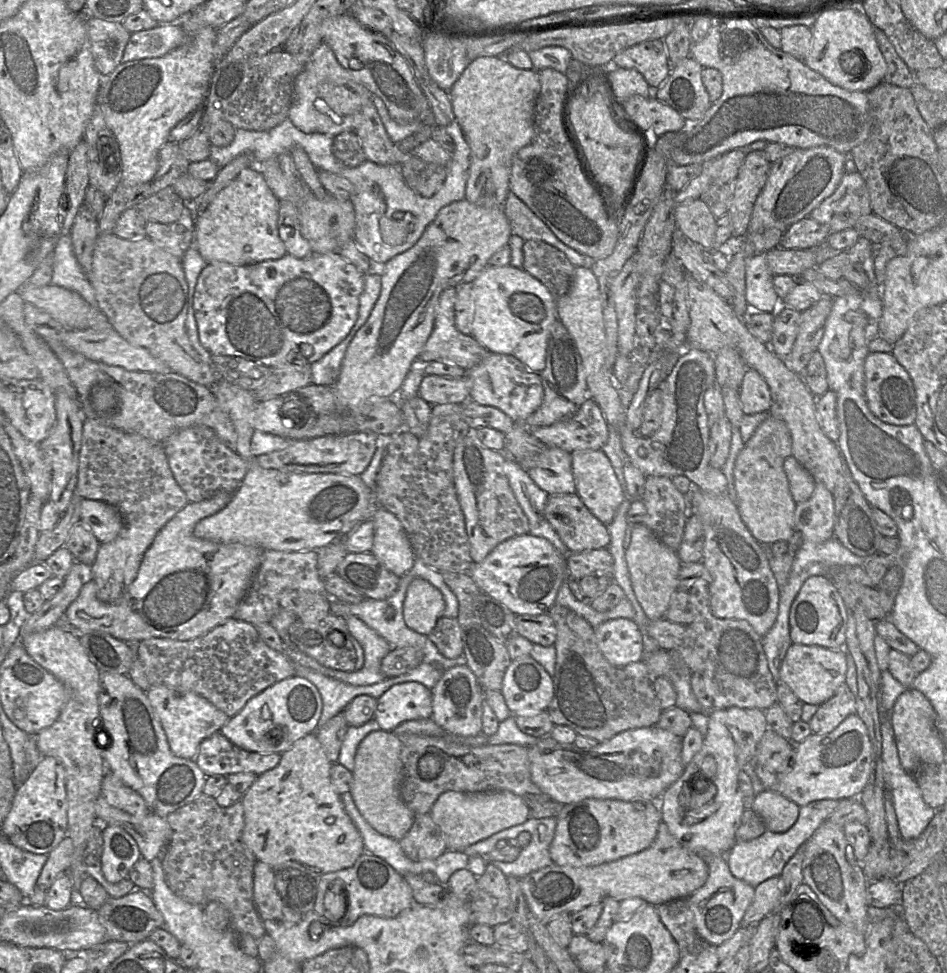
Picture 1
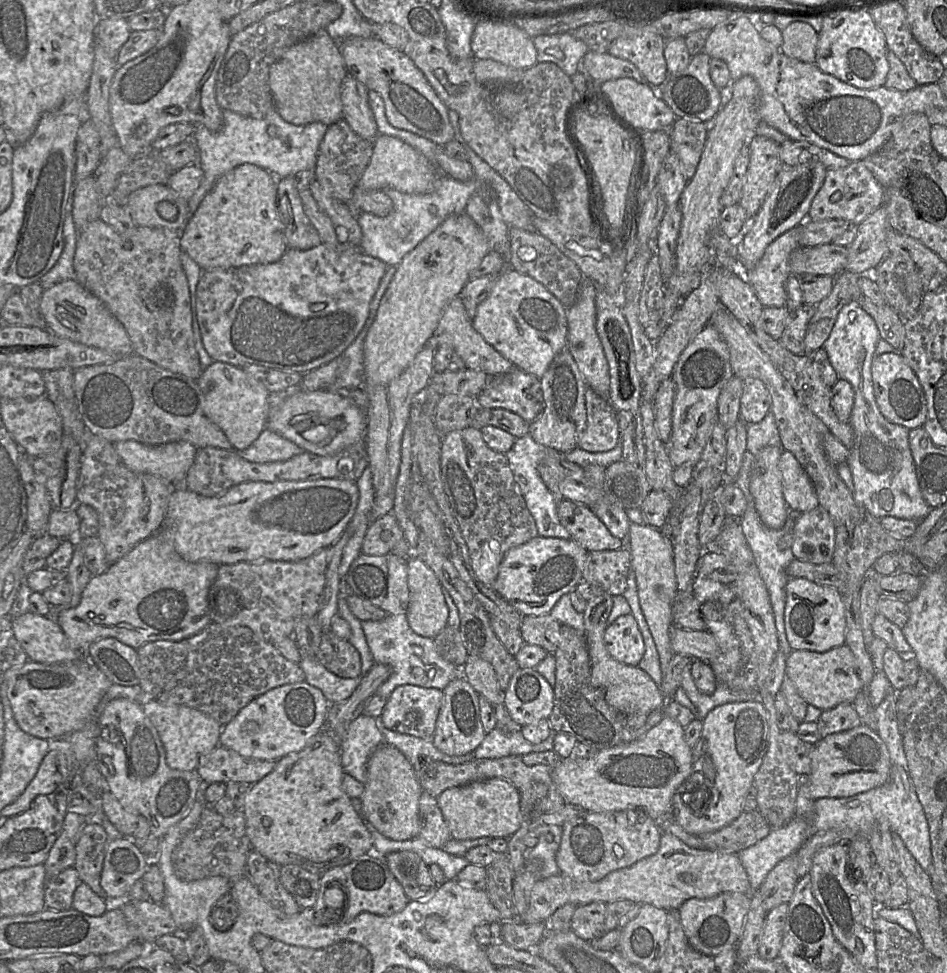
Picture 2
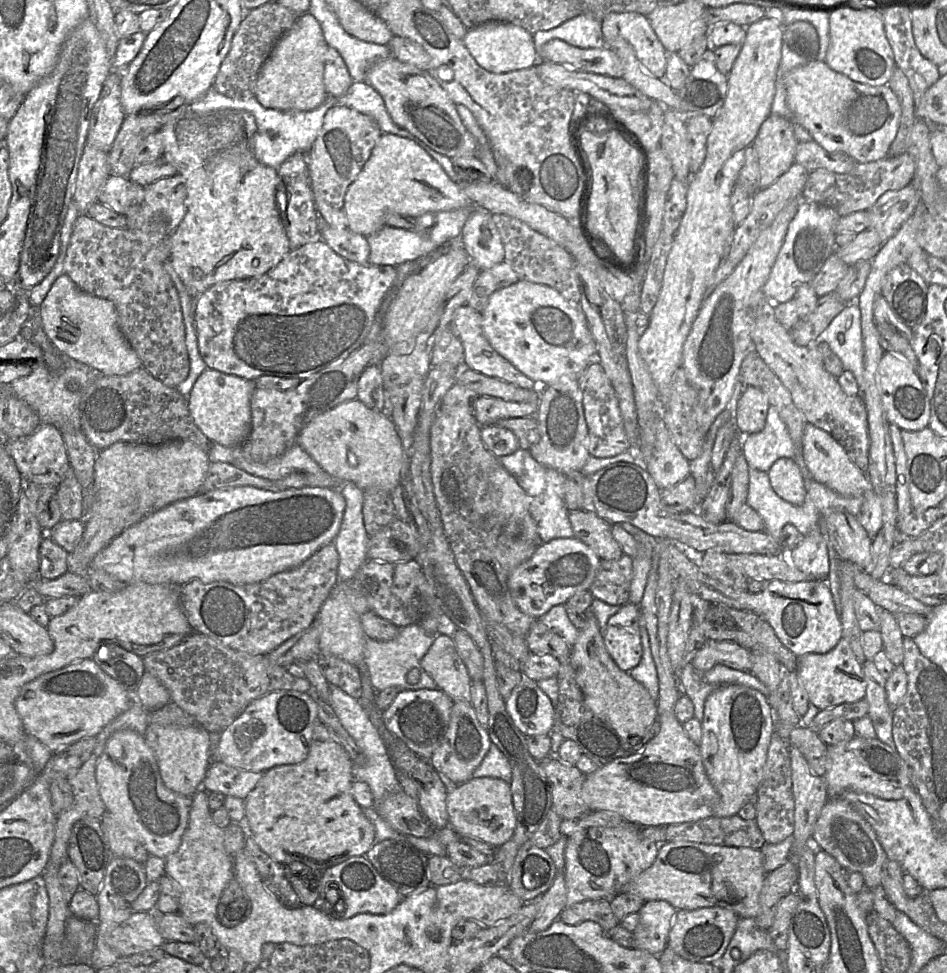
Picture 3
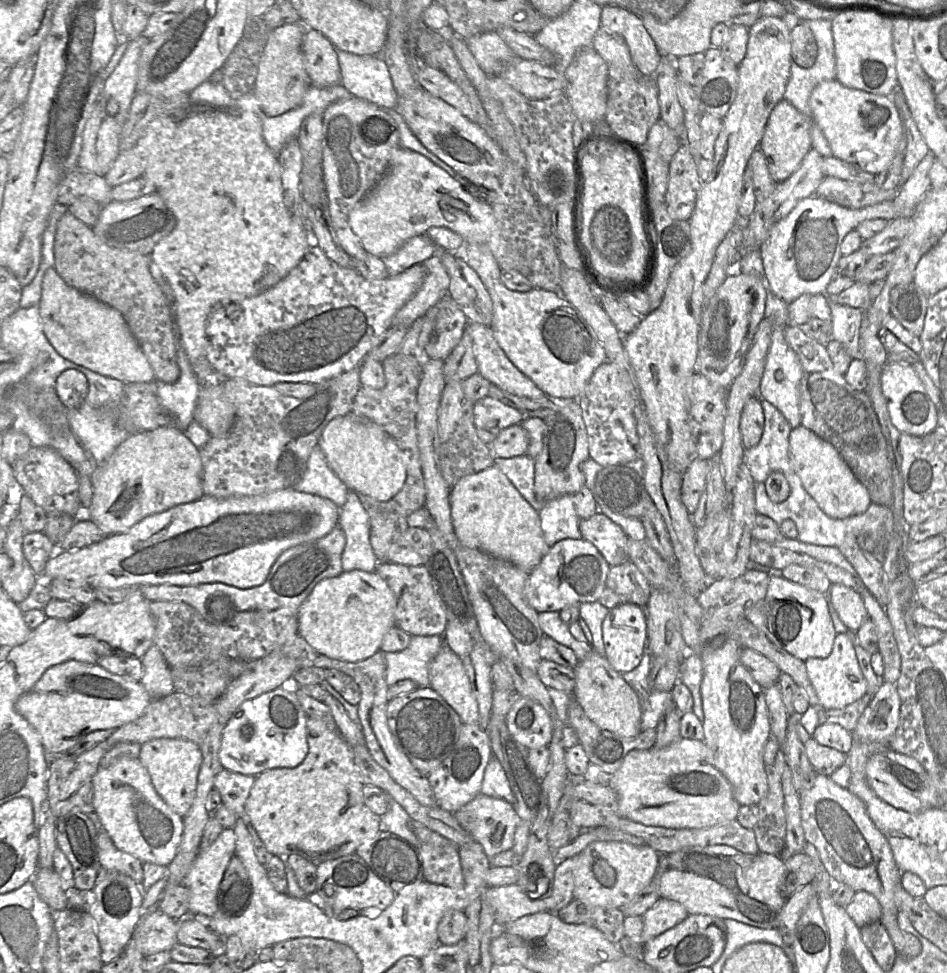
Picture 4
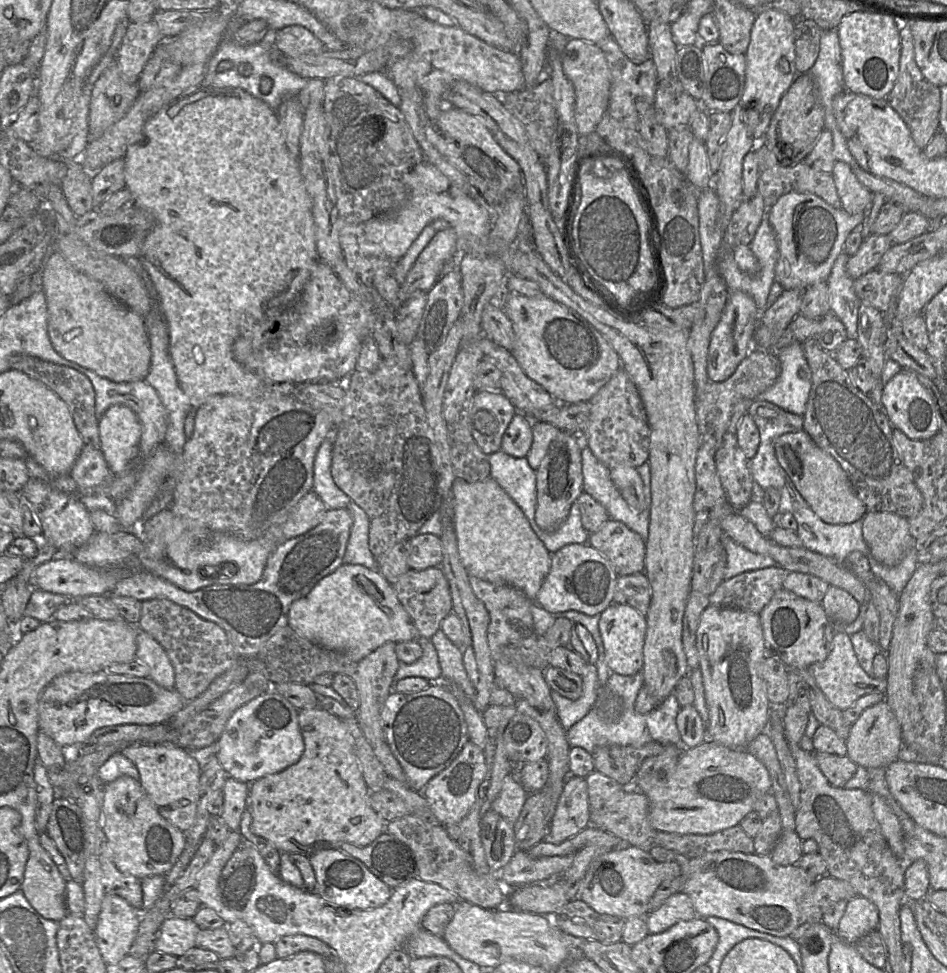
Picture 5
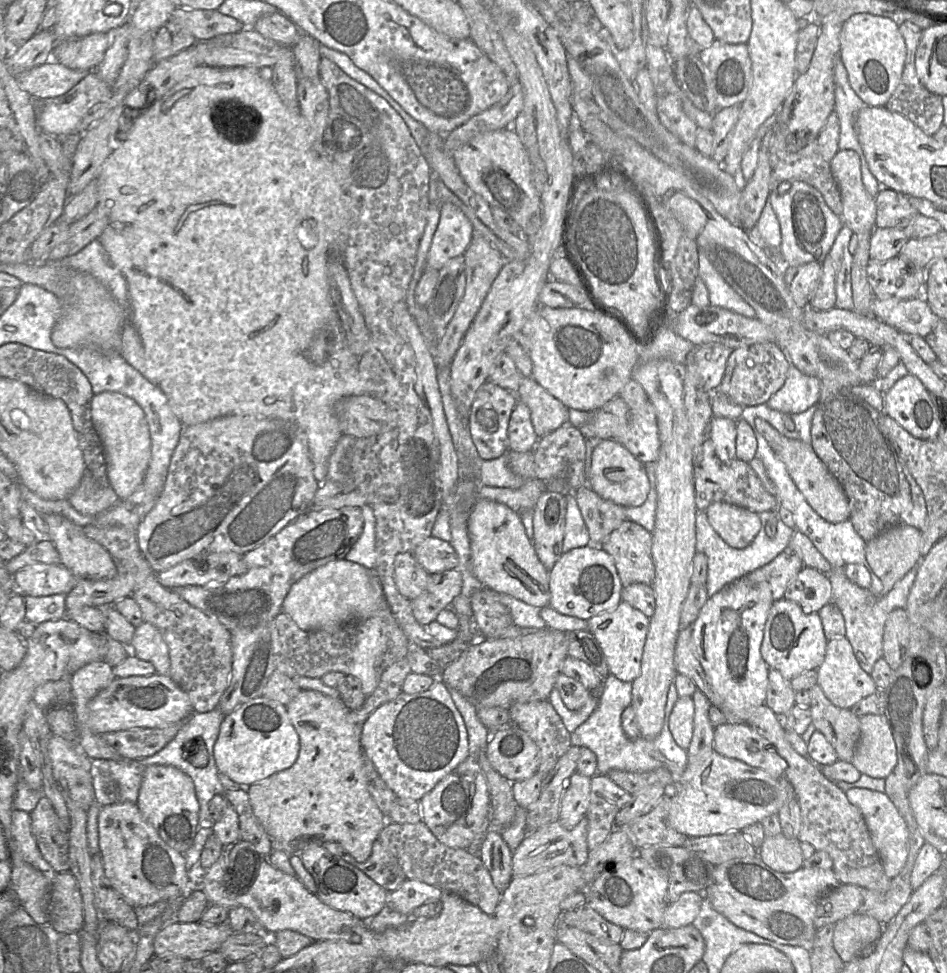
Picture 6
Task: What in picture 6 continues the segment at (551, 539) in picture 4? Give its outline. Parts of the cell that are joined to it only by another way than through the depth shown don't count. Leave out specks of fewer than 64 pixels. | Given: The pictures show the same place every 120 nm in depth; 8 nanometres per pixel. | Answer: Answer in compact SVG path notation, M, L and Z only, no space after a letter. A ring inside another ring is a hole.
M574 493L566 496L566 513L562 553L591 544L587 528L578 509Z

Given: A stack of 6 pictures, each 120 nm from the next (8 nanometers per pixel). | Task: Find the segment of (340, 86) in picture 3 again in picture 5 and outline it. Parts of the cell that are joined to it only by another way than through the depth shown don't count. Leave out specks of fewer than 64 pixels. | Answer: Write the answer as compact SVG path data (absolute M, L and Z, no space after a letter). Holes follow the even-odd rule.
M290 25L278 30L275 33L274 45L277 51L293 58L326 50L319 39L299 25Z

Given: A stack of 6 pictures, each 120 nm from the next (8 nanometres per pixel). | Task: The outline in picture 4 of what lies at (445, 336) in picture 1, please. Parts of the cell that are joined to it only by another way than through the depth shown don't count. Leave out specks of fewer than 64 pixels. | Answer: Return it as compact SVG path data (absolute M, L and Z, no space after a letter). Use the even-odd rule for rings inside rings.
M468 323L478 373L491 384L510 394L530 399L547 397L525 376L498 345L489 326Z

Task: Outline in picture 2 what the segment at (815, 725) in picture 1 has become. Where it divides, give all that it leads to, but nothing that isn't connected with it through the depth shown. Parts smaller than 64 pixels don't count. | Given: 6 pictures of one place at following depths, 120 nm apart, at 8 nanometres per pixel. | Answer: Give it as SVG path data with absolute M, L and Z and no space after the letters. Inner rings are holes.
M844 702L831 709L823 710L816 722L820 737L824 738L828 735L859 726L861 719L853 704Z

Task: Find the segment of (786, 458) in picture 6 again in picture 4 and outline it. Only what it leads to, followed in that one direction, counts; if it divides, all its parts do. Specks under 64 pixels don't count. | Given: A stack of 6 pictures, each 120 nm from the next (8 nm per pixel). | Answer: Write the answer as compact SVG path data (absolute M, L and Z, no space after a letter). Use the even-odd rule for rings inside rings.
M799 425L789 436L789 457L807 493L829 517L844 519L861 514L871 503L869 492L857 479L836 448L813 431Z

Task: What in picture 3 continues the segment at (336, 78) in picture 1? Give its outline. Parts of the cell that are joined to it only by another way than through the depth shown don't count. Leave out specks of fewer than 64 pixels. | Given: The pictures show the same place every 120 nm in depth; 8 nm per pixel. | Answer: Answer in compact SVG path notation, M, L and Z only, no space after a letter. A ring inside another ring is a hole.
M304 13L276 43L263 64L255 86L254 98L265 108L281 111L310 111L327 98L323 75L328 44L318 20Z

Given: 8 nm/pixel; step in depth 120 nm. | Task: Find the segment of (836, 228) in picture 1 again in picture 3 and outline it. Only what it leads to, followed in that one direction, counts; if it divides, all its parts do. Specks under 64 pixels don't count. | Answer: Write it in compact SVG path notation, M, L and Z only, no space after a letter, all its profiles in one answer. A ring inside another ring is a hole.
M907 152L902 155L857 163L848 173L839 174L827 169L810 172L802 192L802 199L834 209L840 217L854 212L870 210L876 201L888 191L896 191L912 182L915 173L914 158Z

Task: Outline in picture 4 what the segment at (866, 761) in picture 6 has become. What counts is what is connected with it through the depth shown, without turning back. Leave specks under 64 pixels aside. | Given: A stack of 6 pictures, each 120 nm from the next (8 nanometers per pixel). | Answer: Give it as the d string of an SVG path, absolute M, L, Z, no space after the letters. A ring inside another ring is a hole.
M882 682L860 716L853 732L854 741L888 743L900 717L900 697L896 683Z

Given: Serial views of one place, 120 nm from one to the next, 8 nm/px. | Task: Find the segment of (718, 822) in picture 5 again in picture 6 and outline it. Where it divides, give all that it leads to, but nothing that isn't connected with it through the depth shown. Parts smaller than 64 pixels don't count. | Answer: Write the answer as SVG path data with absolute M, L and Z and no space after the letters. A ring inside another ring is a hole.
M714 750L707 751L688 760L681 779L665 787L664 794L672 795L668 821L688 838L742 831L778 813L792 797L792 788L785 776L776 779L764 770L722 756Z

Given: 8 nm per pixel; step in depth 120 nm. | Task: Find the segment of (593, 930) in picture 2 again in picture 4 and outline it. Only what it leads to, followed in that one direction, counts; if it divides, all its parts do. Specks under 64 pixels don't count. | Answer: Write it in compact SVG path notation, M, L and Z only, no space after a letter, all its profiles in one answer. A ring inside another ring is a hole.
M574 898L556 915L565 923L595 927L612 943L618 943L624 936L625 915L619 908L596 906Z

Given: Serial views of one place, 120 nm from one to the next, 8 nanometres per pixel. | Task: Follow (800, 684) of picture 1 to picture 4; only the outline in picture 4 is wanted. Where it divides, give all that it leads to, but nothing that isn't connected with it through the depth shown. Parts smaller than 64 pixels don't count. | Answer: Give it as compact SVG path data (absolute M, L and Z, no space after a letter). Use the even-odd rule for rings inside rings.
M837 633L831 654L826 658L805 660L809 680L817 694L820 707L826 710L843 708L867 693L867 681L860 669L854 640L848 633Z

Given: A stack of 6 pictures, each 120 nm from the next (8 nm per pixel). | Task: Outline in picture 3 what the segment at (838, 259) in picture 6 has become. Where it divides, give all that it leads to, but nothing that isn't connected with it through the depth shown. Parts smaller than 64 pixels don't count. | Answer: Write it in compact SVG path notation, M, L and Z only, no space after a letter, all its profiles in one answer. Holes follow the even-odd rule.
M851 302L834 317L826 329L826 342L839 357L844 370L853 373L862 396L864 381L863 339L861 311L856 302Z

